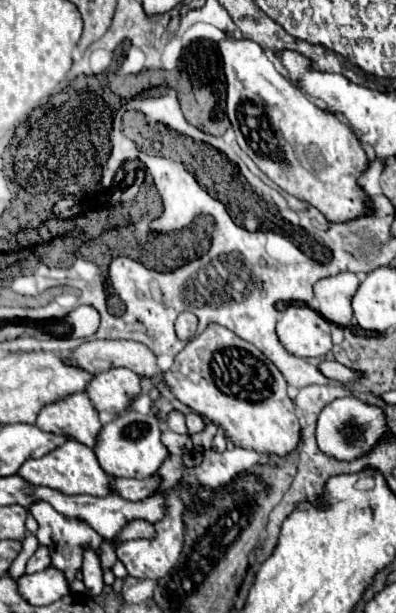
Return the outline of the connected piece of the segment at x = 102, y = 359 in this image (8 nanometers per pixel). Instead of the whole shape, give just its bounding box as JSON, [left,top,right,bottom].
[66,341,164,383]

